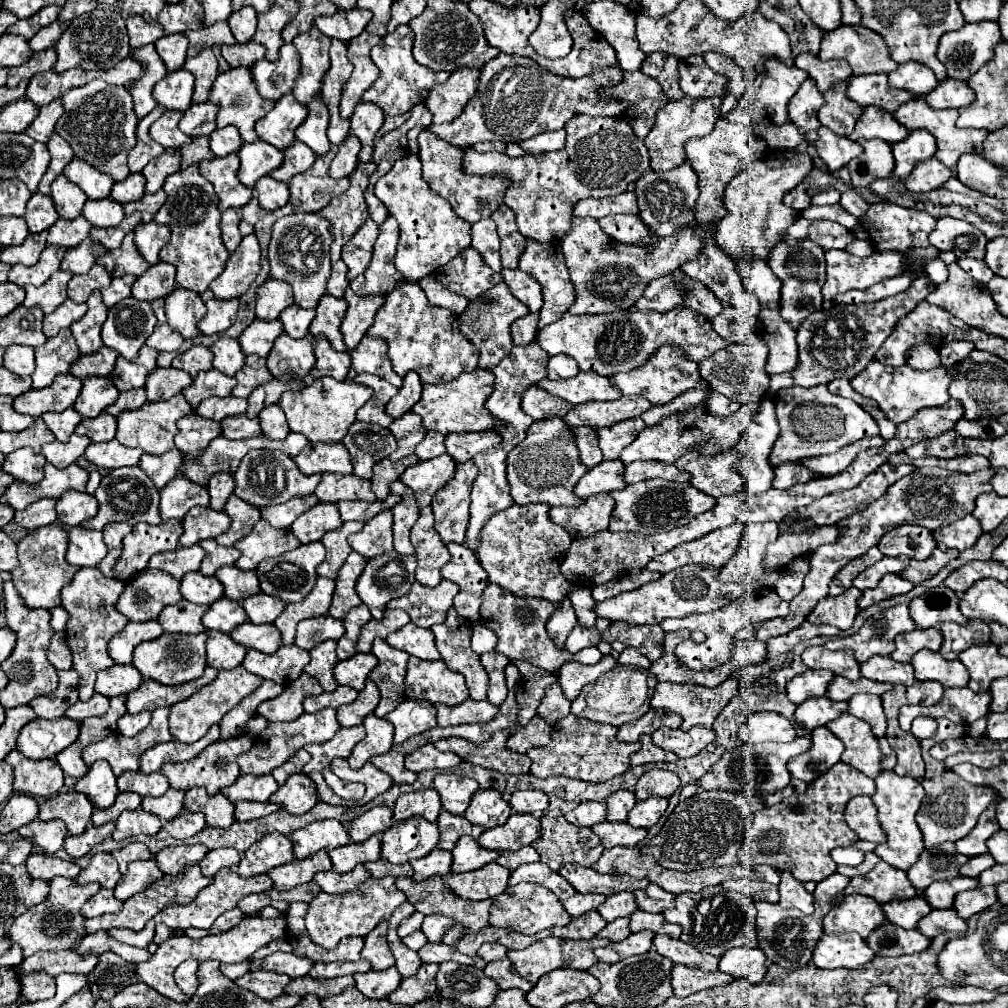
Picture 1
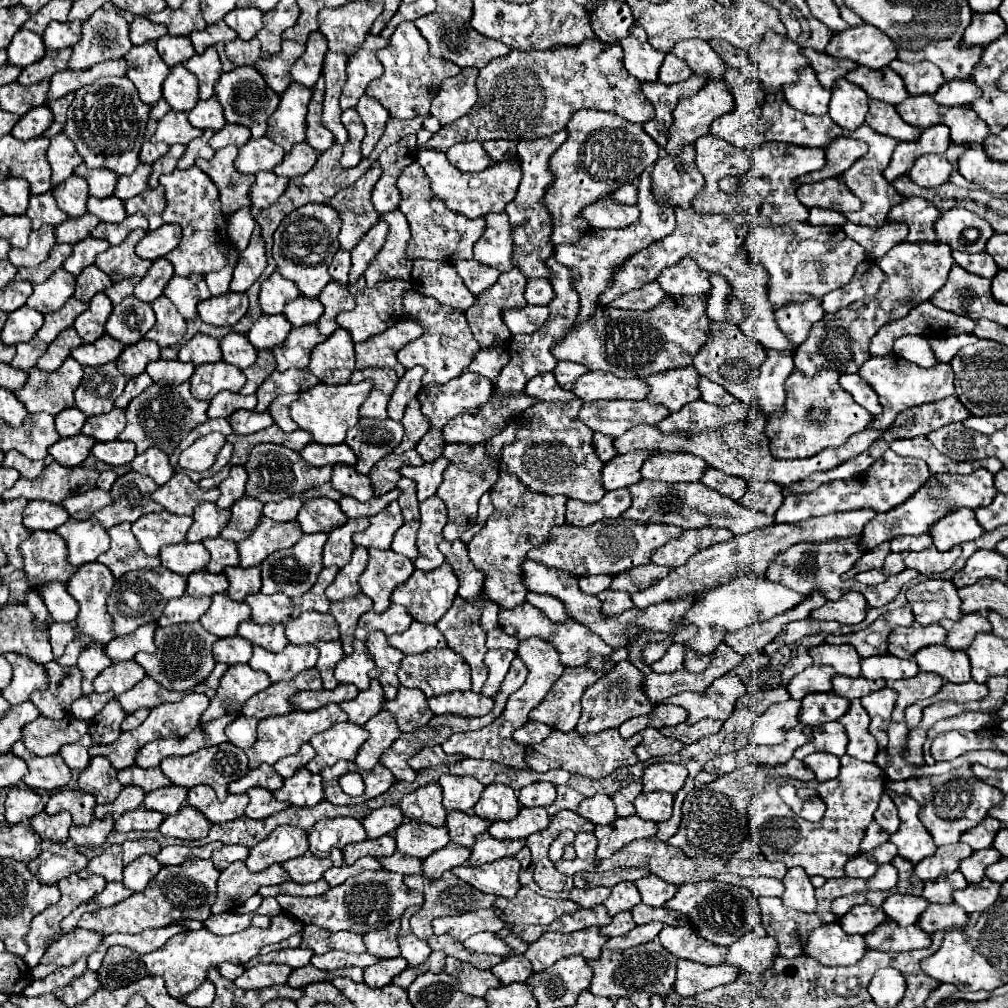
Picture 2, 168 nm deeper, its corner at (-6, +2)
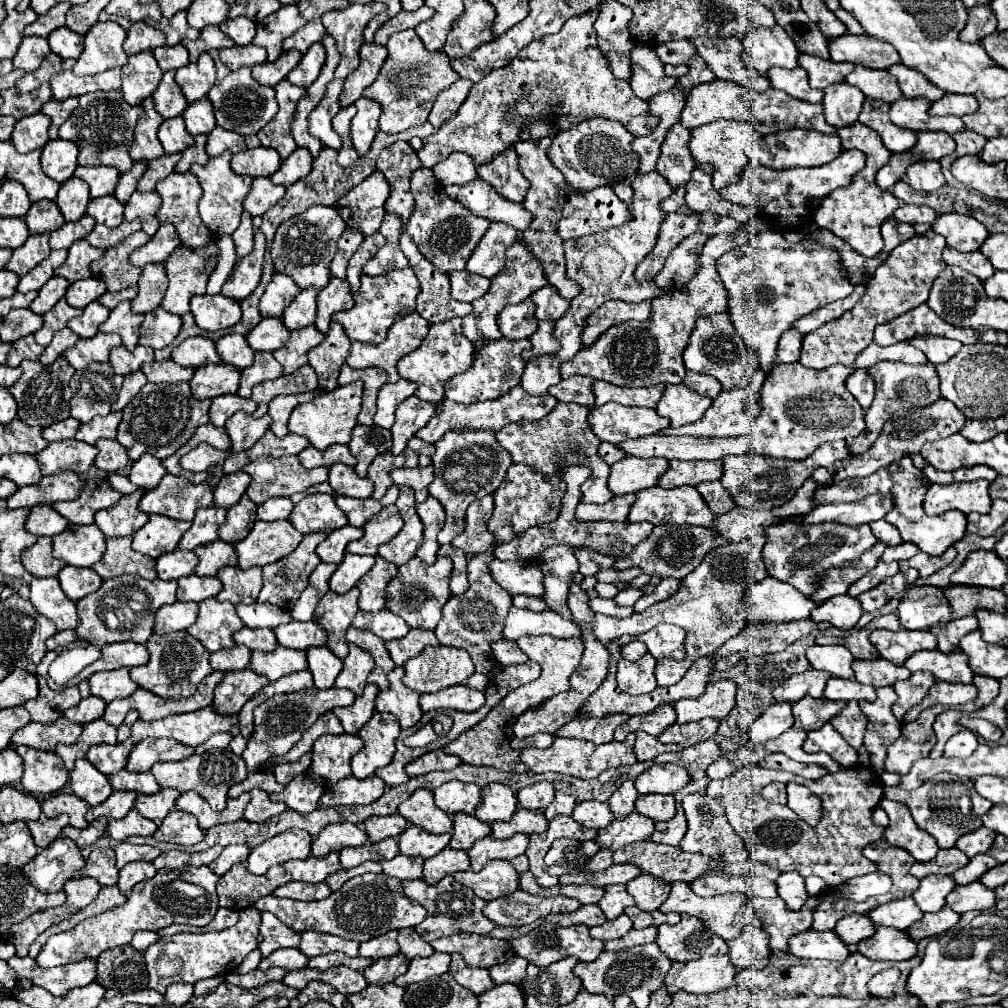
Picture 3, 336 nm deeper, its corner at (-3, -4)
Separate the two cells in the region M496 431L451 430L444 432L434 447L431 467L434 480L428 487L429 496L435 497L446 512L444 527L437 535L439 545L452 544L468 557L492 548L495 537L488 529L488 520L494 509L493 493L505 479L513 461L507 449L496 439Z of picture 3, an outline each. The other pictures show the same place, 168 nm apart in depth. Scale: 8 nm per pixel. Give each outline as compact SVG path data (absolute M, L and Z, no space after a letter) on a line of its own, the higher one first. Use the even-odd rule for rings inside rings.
M451 430L444 432L444 436L434 444L436 449L431 460L434 480L428 491L429 496L440 501L446 512L444 527L437 535L439 545L452 544L454 538L464 532L468 506L484 495L493 494L512 466L512 458L508 450L498 444L496 433L484 430Z
M493 494L473 501L466 509L464 532L454 538L452 545L467 553L468 557L490 550L495 543L494 534L488 529L493 509Z

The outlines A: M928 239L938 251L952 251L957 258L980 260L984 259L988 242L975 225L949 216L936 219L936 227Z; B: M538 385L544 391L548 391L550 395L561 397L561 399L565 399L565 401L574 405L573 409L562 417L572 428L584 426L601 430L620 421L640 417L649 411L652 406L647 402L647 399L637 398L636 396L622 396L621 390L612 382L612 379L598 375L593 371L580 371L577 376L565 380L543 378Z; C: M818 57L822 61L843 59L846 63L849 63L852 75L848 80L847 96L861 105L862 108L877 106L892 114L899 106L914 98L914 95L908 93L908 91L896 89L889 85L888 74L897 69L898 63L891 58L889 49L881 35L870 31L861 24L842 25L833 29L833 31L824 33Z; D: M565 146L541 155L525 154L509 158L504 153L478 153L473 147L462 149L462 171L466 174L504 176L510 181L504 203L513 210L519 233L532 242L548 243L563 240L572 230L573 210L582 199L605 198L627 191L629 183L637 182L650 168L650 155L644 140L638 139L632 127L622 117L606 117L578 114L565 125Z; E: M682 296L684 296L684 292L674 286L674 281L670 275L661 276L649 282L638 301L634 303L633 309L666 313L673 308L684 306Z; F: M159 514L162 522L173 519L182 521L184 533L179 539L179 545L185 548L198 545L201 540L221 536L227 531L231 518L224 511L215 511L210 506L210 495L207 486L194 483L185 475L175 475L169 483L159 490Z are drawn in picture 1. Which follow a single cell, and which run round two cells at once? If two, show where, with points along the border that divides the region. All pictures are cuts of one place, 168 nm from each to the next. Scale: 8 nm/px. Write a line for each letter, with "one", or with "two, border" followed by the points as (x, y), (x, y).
A: one
B: two, border (622, 396), (604, 401), (586, 400), (574, 406)
C: two, border (852, 74), (862, 75), (880, 72), (887, 74)
D: one
E: one
F: two, border (209, 506), (193, 506), (182, 517), (182, 520)

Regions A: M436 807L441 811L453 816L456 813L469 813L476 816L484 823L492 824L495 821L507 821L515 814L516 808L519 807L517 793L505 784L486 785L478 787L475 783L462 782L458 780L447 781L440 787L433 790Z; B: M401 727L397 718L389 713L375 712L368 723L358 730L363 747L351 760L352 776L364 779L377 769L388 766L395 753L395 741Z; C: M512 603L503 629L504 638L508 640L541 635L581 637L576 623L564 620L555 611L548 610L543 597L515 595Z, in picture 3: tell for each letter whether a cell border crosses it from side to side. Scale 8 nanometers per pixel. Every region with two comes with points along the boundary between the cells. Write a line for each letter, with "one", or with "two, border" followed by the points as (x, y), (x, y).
A: two, border (481, 788), (479, 800), (475, 805), (473, 813)
B: one
C: two, border (513, 606), (535, 611), (546, 609)

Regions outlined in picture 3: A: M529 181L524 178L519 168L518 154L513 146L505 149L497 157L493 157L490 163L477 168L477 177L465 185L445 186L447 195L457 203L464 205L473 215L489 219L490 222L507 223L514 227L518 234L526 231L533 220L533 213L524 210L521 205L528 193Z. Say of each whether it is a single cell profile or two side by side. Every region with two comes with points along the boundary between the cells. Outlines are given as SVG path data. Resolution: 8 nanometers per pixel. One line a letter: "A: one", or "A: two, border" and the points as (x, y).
A: two, border (477, 176), (482, 178), (501, 196), (520, 204)

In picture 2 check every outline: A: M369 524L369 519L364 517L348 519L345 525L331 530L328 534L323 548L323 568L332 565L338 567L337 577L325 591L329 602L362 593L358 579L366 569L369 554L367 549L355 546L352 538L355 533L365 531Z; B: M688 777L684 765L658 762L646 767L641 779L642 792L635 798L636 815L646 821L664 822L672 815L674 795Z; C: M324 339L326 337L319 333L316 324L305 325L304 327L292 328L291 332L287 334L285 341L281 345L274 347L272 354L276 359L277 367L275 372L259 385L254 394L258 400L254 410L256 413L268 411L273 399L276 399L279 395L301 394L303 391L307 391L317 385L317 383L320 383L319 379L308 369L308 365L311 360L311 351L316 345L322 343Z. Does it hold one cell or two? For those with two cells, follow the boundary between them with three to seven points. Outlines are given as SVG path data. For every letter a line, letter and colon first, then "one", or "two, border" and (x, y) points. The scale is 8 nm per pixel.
A: two, border (356, 546), (352, 550), (350, 559), (338, 569)
B: two, border (642, 792), (659, 790), (670, 792), (673, 796)
C: two, border (307, 368), (291, 367), (282, 371), (276, 370)

